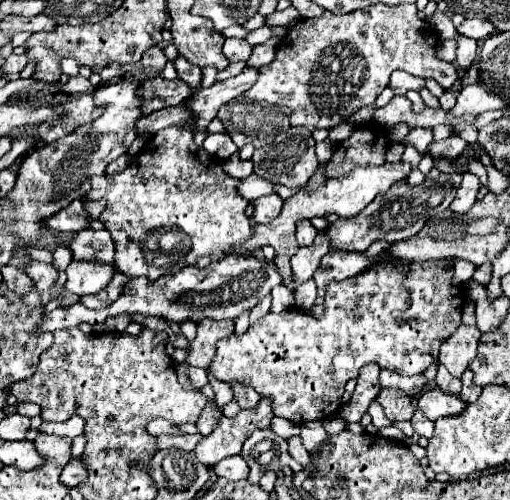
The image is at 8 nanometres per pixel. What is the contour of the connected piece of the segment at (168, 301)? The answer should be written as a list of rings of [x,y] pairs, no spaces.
[[[231,252],[223,258],[213,260],[207,268],[195,268],[185,266],[177,274],[165,274],[155,282],[149,282],[147,278],[135,278],[127,282],[123,288],[123,294],[105,308],[87,308],[81,302],[69,310],[55,308],[49,312],[41,324],[41,330],[55,332],[59,328],[75,328],[81,324],[97,326],[105,322],[109,316],[119,316],[123,310],[127,312],[141,312],[145,316],[157,316],[157,318],[169,318],[177,324],[191,318],[195,322],[203,318],[215,318],[215,320],[227,320],[237,318],[245,310],[251,310],[263,296],[267,296],[277,284],[283,282],[283,276],[279,274],[273,260],[261,260],[257,256],[241,256],[237,252]]]

